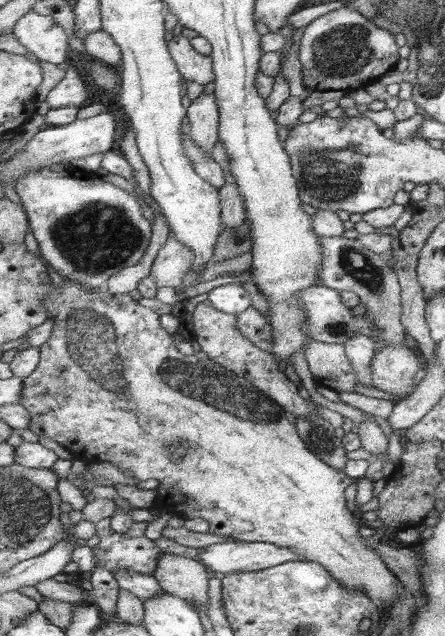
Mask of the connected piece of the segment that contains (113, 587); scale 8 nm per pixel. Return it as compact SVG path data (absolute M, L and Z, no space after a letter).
M96 566L91 573L90 581L92 583L92 603L100 608L103 619L111 615L117 616L117 603L121 587L114 573L107 570L107 567Z

